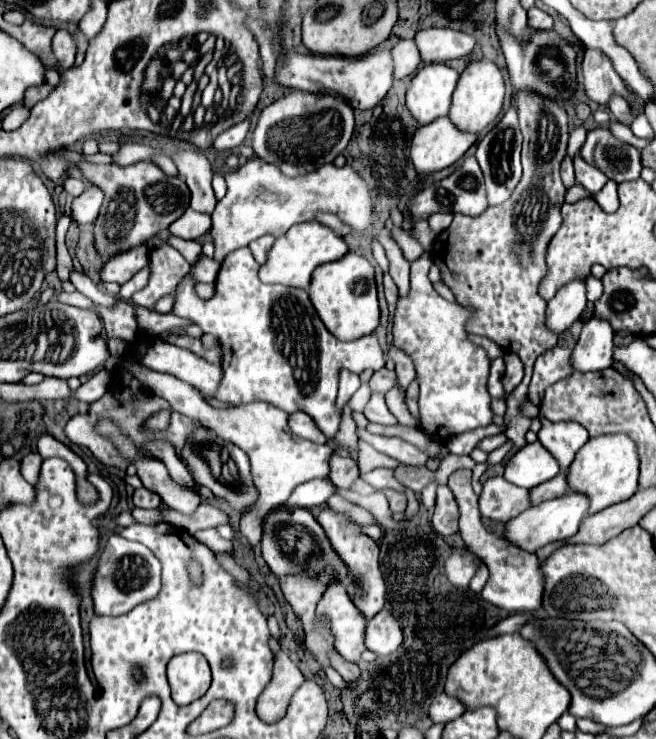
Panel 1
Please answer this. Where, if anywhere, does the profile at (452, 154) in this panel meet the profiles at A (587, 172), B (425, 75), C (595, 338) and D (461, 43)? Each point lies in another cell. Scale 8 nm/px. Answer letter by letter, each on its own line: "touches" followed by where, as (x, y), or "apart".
A: apart
B: touches (433, 120)
C: apart
D: apart

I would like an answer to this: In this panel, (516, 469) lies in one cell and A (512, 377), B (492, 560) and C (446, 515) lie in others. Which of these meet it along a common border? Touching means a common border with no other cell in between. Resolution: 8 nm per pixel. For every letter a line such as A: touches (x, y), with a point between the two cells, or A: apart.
A: apart
B: apart
C: apart

